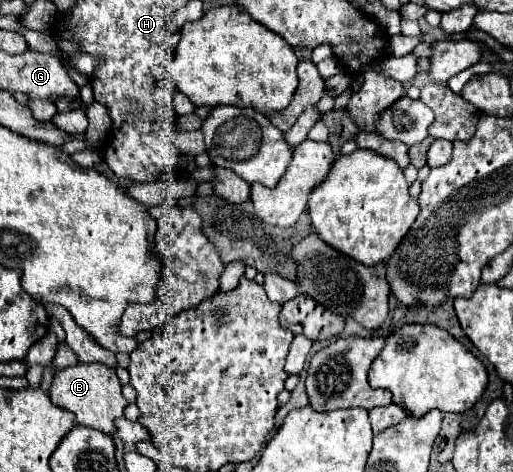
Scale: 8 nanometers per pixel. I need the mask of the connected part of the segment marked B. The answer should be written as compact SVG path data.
M93 362L93 364L75 364L69 368L61 368L55 372L53 386L49 390L51 402L71 410L75 414L75 422L81 426L89 426L95 430L101 430L105 434L113 434L115 418L123 416L123 410L127 406L127 400L121 394L121 382L113 368Z

